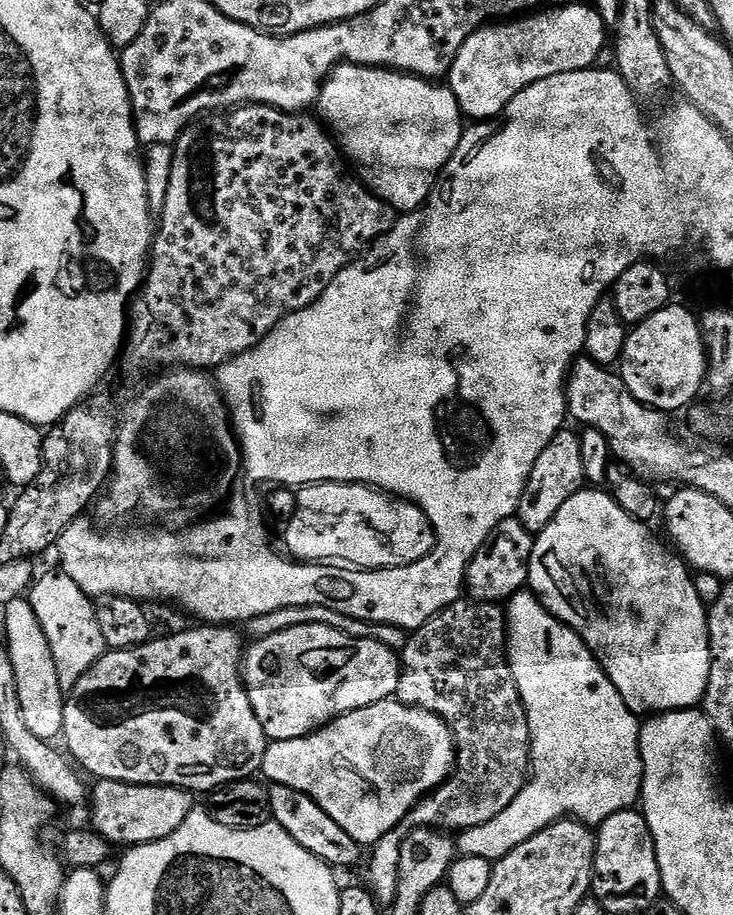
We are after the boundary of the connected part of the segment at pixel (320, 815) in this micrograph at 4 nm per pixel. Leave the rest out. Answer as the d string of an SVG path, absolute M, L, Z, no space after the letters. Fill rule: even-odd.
M281 784L271 785L268 793L272 807L272 820L281 824L290 834L290 838L294 838L294 842L298 842L310 854L314 854L319 860L336 870L352 868L359 862L362 845L346 830L342 830L342 826L338 826L338 822L334 822L334 818L330 818L330 814L326 814L326 810L318 806L318 802L314 802L314 798Z

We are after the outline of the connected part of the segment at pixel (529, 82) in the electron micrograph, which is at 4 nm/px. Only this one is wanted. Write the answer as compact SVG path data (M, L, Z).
M564 4L561 8L545 7L519 18L508 18L503 22L489 22L480 28L466 42L454 58L454 66L448 71L447 83L460 104L461 113L469 121L487 122L499 117L504 107L522 90L542 82L546 78L556 78L578 70L586 70L597 63L600 51L604 48L604 20L596 13L595 8L584 4Z

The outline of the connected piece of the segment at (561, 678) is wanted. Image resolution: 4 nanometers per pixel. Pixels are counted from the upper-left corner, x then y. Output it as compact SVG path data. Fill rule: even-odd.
M531 590L512 595L506 604L508 618L508 661L514 682L520 691L532 735L532 766L527 786L490 822L459 833L456 850L460 856L477 856L493 862L501 860L510 850L522 846L534 834L548 828L556 820L575 818L589 826L599 826L606 818L637 807L644 791L644 763L640 757L641 721L631 712L614 682L605 674L588 648L588 643L556 619L540 597ZM528 656L532 656L532 684L528 684Z

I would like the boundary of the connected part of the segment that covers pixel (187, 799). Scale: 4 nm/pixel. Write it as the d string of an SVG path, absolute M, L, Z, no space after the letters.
M96 780L90 788L92 820L95 831L101 832L114 846L153 844L178 830L194 807L193 793L186 788L165 784L127 784L121 780Z

